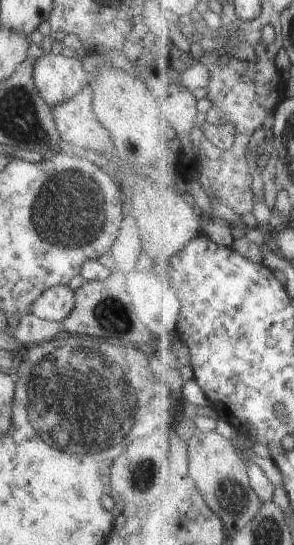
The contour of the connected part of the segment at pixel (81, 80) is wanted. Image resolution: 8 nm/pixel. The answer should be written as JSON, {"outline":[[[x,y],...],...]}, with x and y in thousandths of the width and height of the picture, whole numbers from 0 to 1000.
{"outline":[[[160,97],[139,101],[116,110],[112,149],[122,156],[129,172],[143,178],[143,185],[163,193],[163,198],[190,189],[231,185],[248,178],[289,154],[296,154],[299,139],[286,134],[272,108],[224,106],[204,99]]]}

